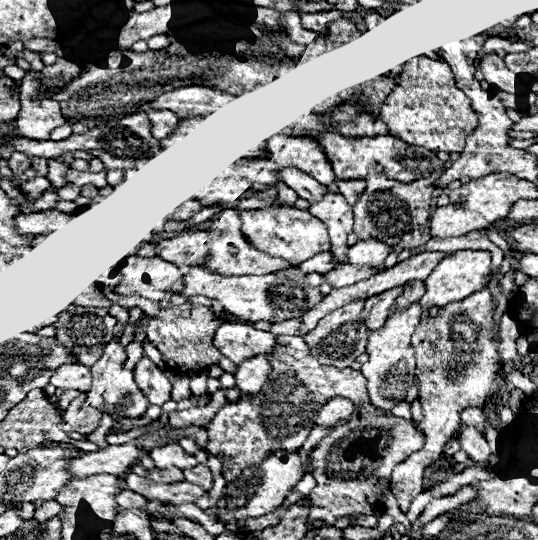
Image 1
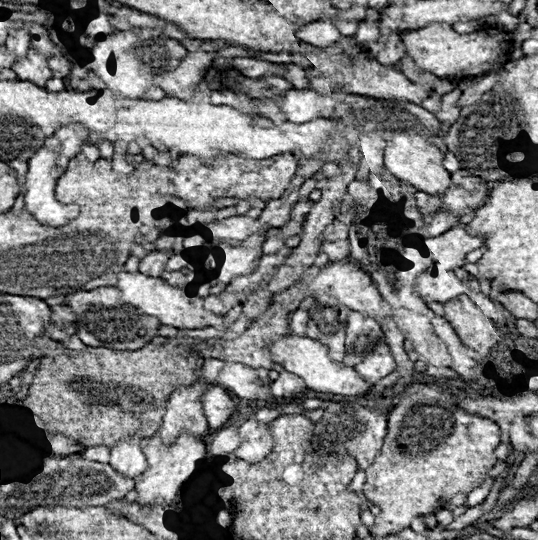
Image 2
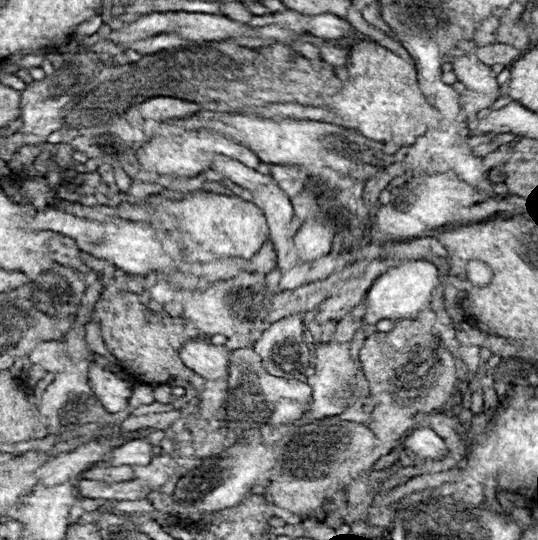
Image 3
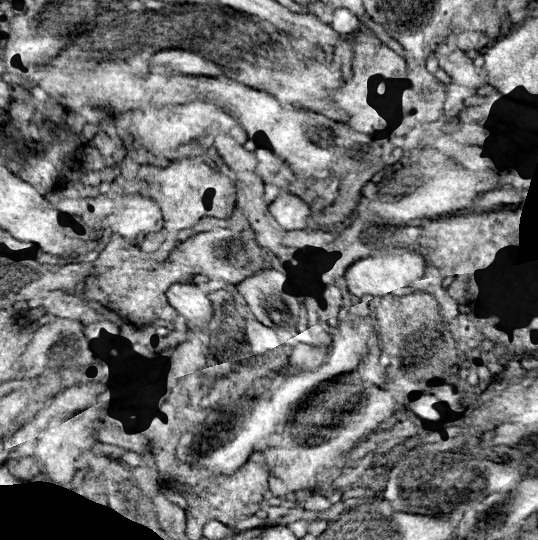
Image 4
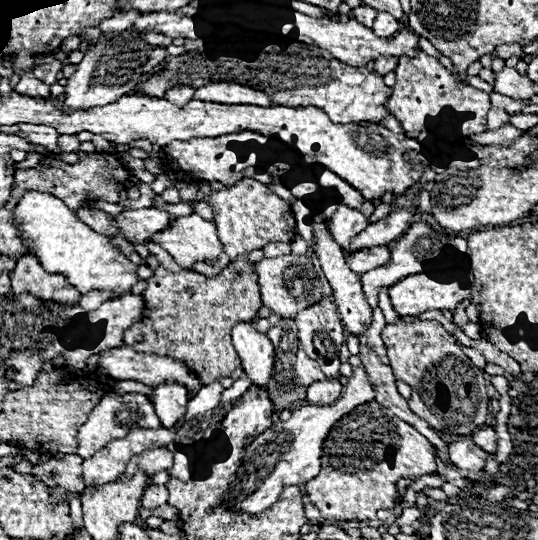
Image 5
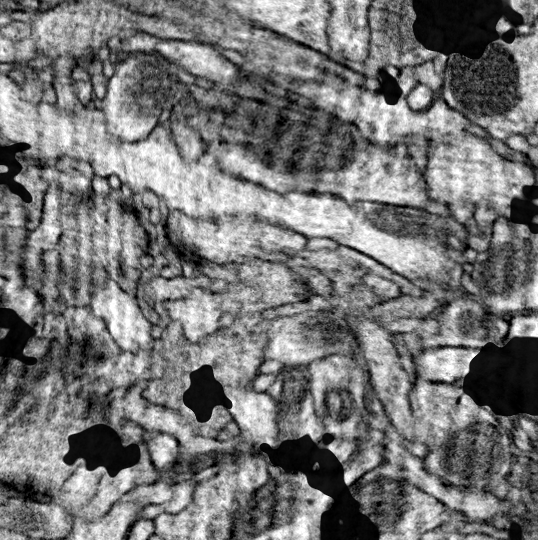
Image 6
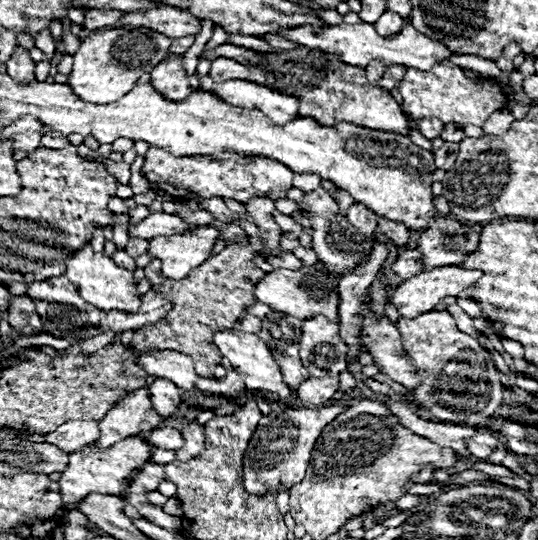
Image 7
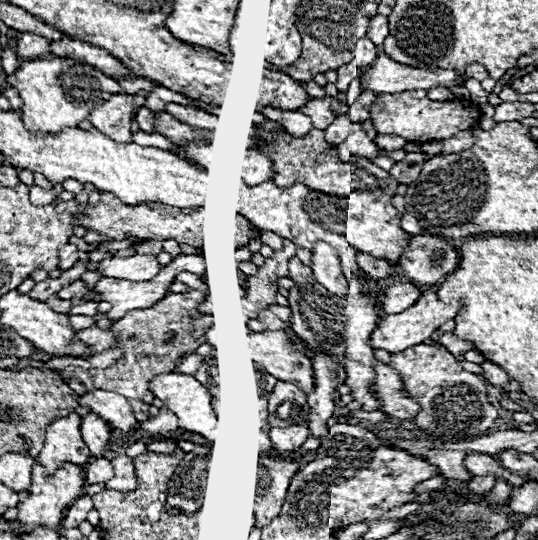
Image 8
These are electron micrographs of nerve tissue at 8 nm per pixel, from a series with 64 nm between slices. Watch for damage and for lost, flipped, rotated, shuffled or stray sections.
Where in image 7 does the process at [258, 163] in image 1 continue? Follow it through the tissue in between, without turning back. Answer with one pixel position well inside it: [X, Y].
[209, 177]

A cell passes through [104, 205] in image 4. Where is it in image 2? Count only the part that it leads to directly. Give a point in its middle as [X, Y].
[235, 229]

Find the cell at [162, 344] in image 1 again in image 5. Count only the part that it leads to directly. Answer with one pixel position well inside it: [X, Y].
[197, 319]

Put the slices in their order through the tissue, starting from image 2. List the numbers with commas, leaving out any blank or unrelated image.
2, 8, 7, 6, 5, 4, 3, 1

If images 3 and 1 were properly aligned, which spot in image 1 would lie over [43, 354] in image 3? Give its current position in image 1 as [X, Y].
[79, 376]

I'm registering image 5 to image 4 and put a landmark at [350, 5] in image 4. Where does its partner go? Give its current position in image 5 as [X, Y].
[387, 7]

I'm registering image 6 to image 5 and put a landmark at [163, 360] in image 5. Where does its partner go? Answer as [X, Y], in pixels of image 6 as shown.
[158, 408]

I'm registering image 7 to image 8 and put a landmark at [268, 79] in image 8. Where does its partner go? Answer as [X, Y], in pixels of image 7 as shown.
[290, 12]

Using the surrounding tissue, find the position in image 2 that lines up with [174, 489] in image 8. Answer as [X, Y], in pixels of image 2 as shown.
[311, 447]

